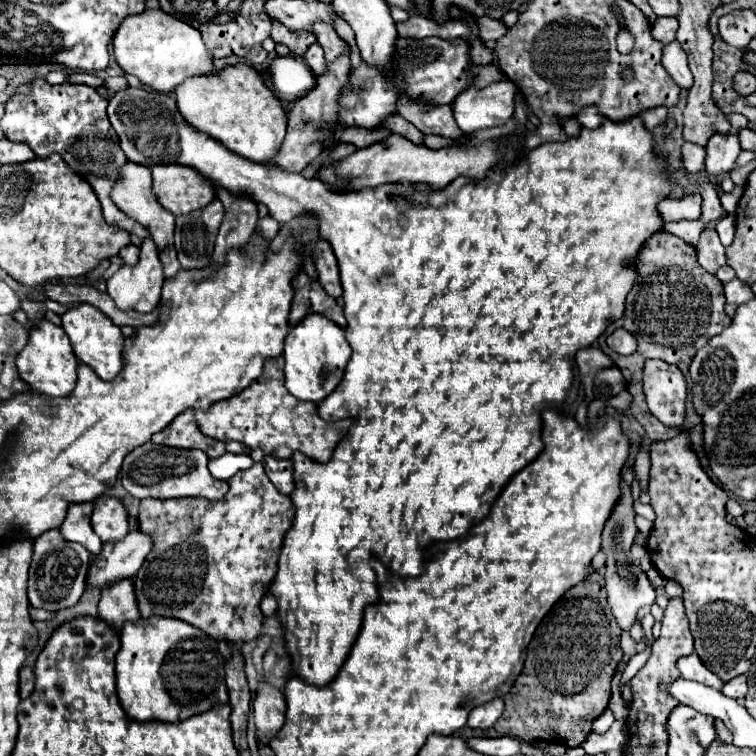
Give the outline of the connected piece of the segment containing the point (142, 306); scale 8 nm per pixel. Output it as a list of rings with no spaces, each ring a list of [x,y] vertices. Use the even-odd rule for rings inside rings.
[[[146,237],[142,241],[140,249],[142,249],[142,253],[140,253],[138,263],[120,267],[108,279],[106,289],[108,289],[108,295],[114,299],[114,303],[120,309],[124,309],[124,311],[134,309],[134,311],[140,311],[140,313],[150,313],[160,303],[160,289],[162,289],[162,283],[164,283],[164,273],[162,273],[162,265],[160,265],[160,259],[158,259],[158,249],[156,249],[156,245],[152,245],[150,237]]]

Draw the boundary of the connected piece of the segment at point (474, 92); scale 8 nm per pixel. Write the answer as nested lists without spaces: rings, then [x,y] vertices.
[[[512,81],[490,83],[486,89],[470,87],[454,101],[454,119],[466,133],[502,127],[514,115],[516,87]]]

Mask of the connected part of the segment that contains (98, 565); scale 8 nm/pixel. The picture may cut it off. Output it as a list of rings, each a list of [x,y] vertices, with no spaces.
[[[140,529],[130,531],[124,541],[108,541],[108,545],[104,545],[102,553],[90,565],[88,589],[106,589],[124,577],[136,575],[136,569],[140,569],[150,551],[152,539]]]

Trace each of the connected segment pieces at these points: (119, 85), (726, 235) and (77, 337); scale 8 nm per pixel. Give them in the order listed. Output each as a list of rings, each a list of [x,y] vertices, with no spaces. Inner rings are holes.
[[[108,77],[106,79],[106,89],[110,95],[114,95],[116,91],[122,91],[122,89],[128,89],[128,81],[124,77]]]
[[[729,213],[716,224],[716,231],[724,247],[731,245],[736,229],[736,215]]]
[[[82,303],[62,315],[62,327],[72,343],[72,349],[76,353],[78,361],[90,365],[100,379],[112,381],[120,373],[124,337],[120,333],[120,327],[114,325],[108,315],[104,315],[100,309],[88,305],[88,303]]]

